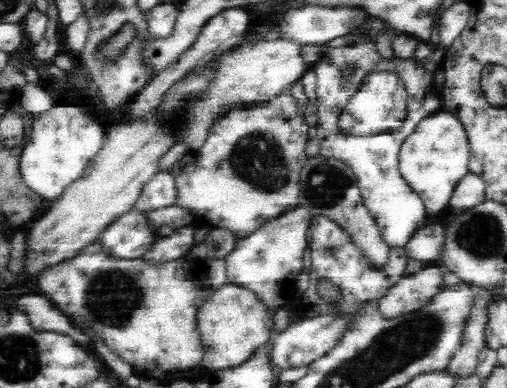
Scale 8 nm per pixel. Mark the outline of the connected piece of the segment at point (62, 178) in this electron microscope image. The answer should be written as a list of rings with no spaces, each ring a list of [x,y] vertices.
[[[72,105],[53,106],[36,116],[28,144],[20,156],[19,169],[26,184],[44,198],[60,197],[67,186],[82,178],[88,163],[104,148],[106,129]]]

